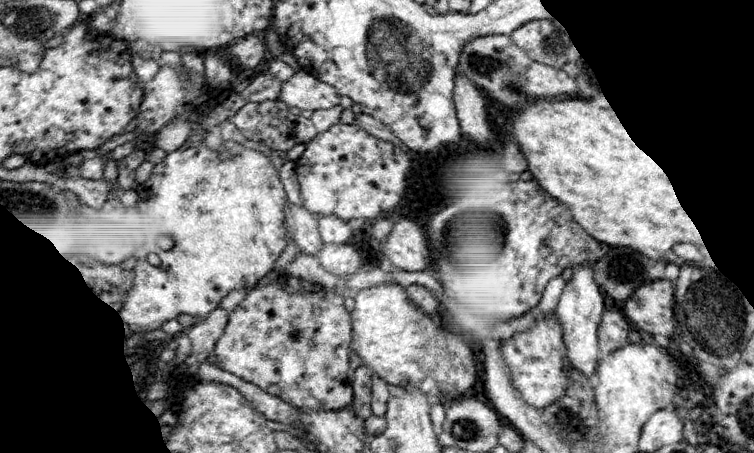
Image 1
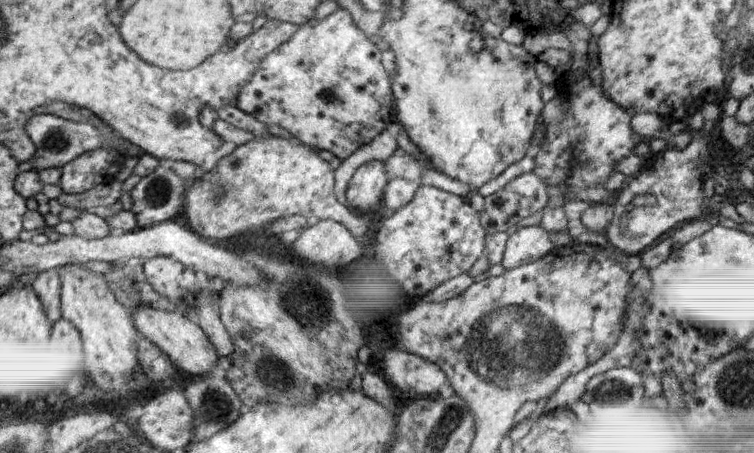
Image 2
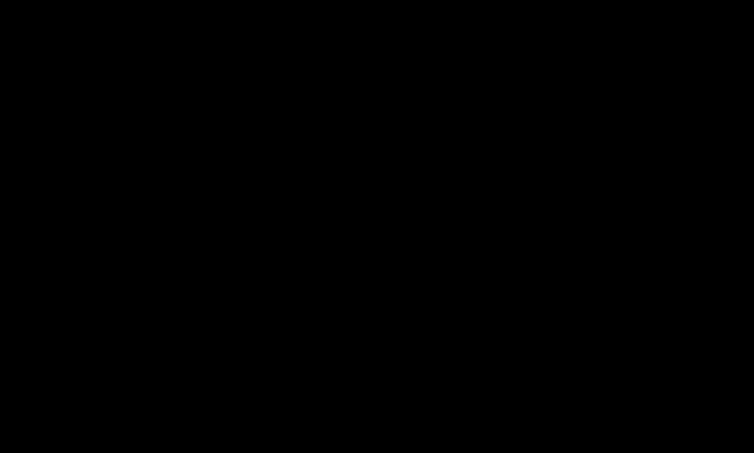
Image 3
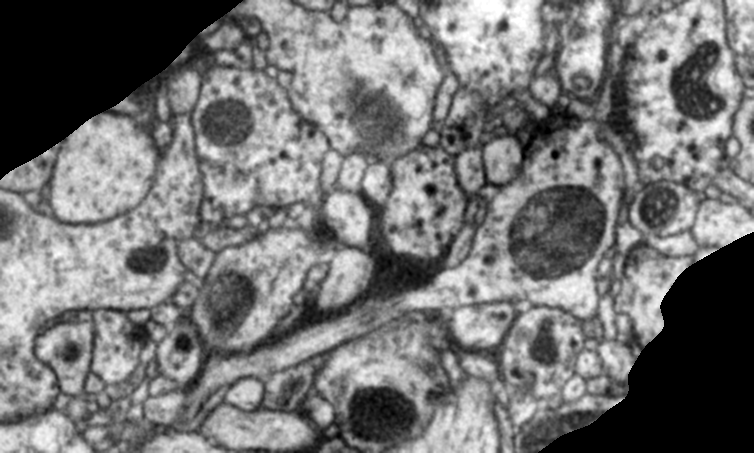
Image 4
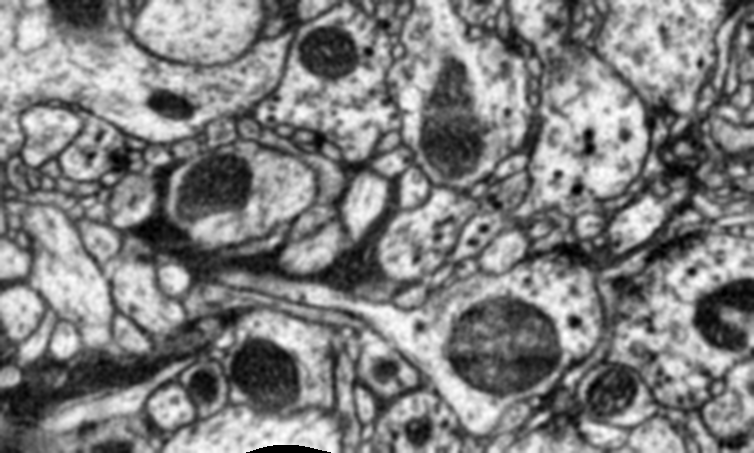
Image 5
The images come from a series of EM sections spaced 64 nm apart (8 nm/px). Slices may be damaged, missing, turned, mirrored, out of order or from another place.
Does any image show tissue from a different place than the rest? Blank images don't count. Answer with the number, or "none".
none

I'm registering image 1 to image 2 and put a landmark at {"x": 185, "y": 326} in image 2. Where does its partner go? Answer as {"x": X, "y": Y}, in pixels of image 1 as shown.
{"x": 562, "y": 332}

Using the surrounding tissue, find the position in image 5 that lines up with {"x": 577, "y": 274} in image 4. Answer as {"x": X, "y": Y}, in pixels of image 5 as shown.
{"x": 494, "y": 401}

